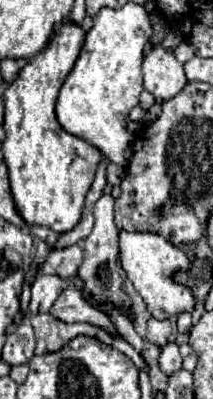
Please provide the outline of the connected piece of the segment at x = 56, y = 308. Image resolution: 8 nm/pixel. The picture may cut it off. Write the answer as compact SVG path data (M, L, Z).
M73 277L71 281L67 281L65 291L59 295L59 299L55 301L55 305L51 307L51 315L65 321L65 323L73 323L73 321L87 321L93 325L99 325L101 329L105 329L113 339L121 339L113 321L99 309L91 307L87 301L83 301L83 295L79 293L79 279Z

